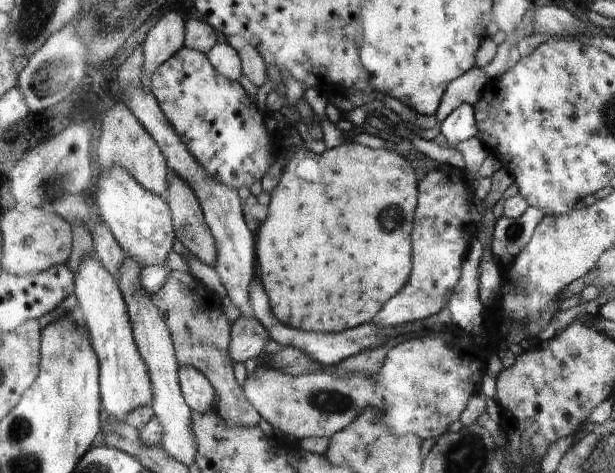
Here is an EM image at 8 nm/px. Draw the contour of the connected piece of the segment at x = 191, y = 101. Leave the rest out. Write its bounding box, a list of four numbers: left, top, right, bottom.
[150,46,272,190]

